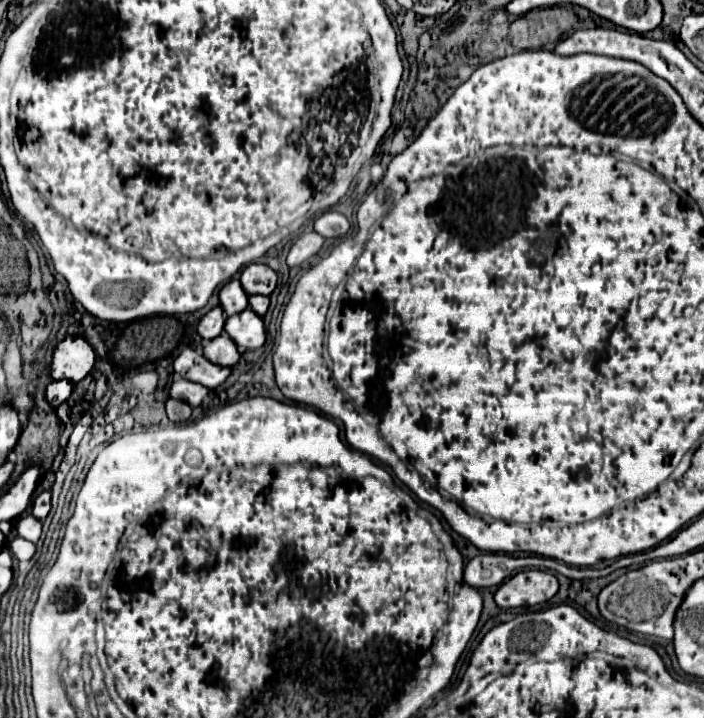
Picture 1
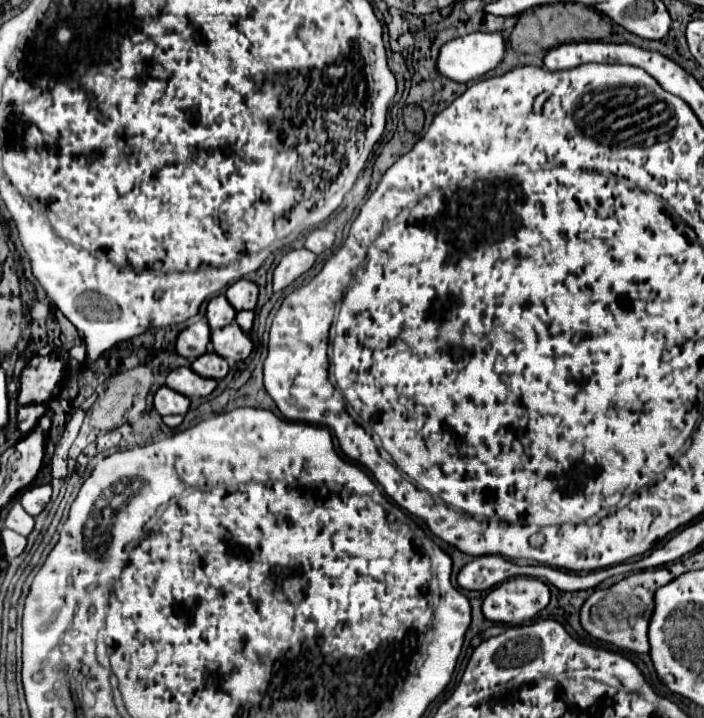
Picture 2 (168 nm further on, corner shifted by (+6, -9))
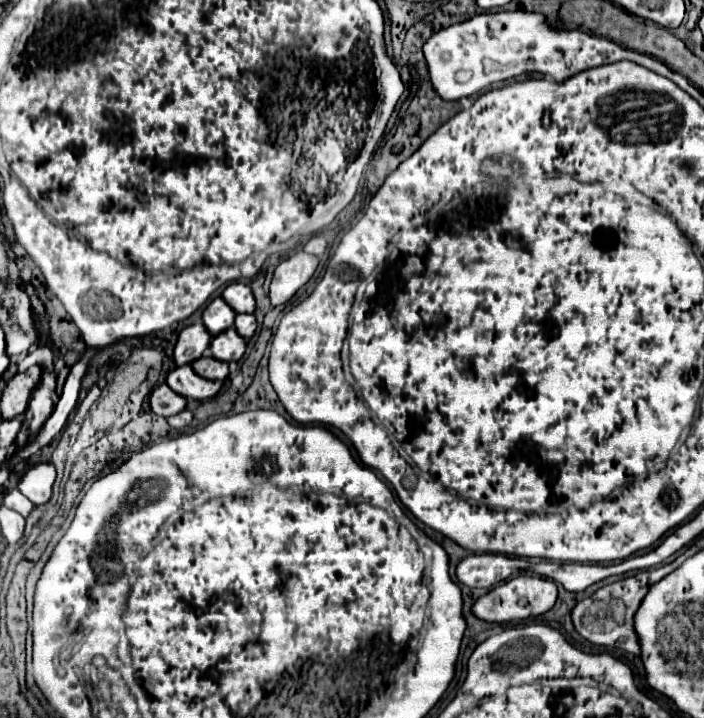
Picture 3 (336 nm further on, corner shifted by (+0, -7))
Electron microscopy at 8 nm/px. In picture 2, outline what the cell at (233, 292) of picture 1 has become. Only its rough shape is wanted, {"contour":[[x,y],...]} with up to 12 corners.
{"contour":[[226,296],[208,302],[206,318],[210,330],[234,322],[236,310]]}

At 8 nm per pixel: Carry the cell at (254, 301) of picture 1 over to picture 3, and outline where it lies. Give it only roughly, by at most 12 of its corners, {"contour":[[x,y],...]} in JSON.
{"contour":[[238,314],[234,328],[246,340],[256,332],[254,314]]}

